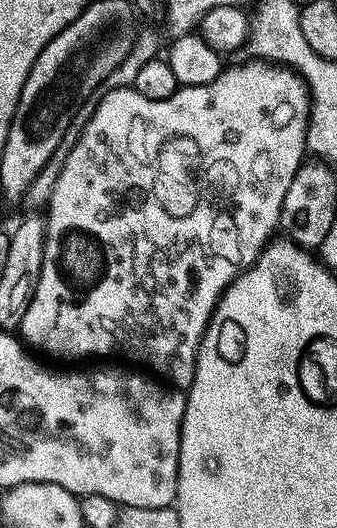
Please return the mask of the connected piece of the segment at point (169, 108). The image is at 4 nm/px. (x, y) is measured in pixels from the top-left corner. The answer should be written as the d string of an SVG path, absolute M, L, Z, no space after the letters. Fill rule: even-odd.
M248 60L245 66L225 69L223 74L209 86L185 86L180 88L168 100L148 100L134 88L112 88L100 102L100 107L92 114L92 119L84 126L80 139L72 151L67 151L64 167L58 176L58 184L54 184L52 199L46 207L46 244L44 245L44 267L38 280L38 288L34 300L30 304L30 312L26 312L26 320L22 320L18 334L33 351L41 355L53 354L56 358L125 358L128 362L137 362L145 371L151 372L157 379L171 384L181 392L191 390L196 376L196 361L200 355L200 345L204 343L204 333L212 322L216 305L228 291L229 286L244 273L245 269L254 266L261 254L268 249L272 233L277 233L280 217L284 211L286 192L290 192L290 184L298 176L305 161L308 144L308 123L312 116L312 95L307 82L293 69L271 62ZM181 140L194 142L198 148L200 164L194 176L196 182L196 202L188 214L176 216L172 214L158 196L158 176L165 171L160 165L164 158L164 149L168 145Z

